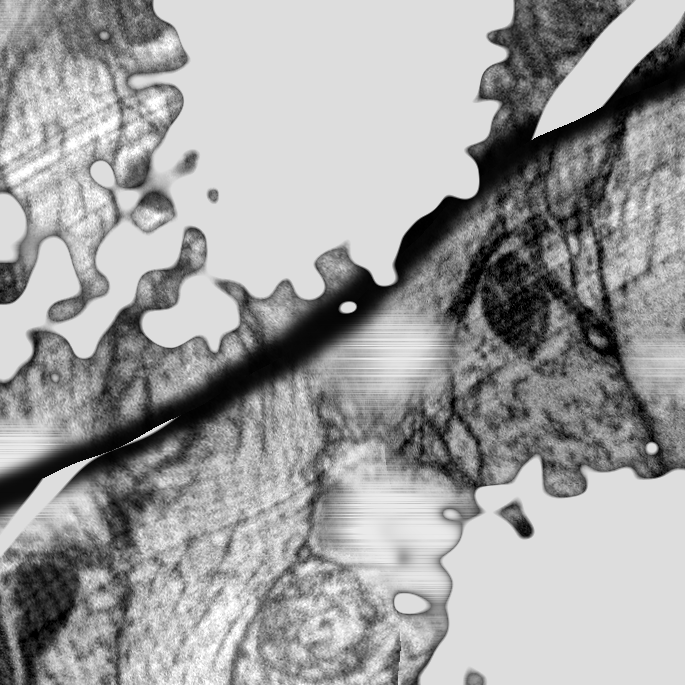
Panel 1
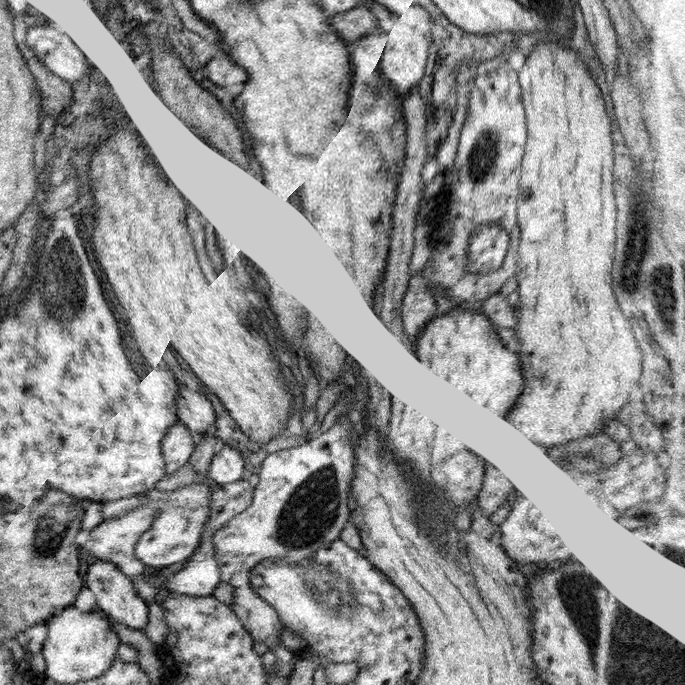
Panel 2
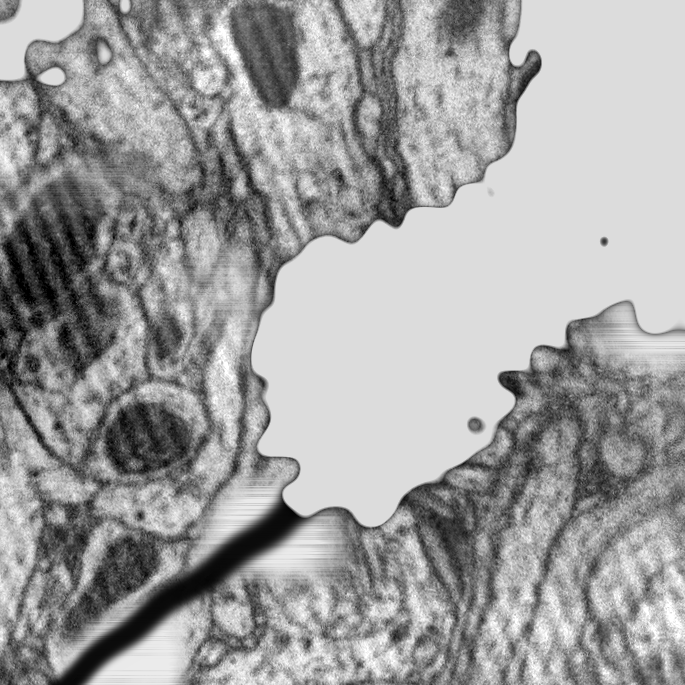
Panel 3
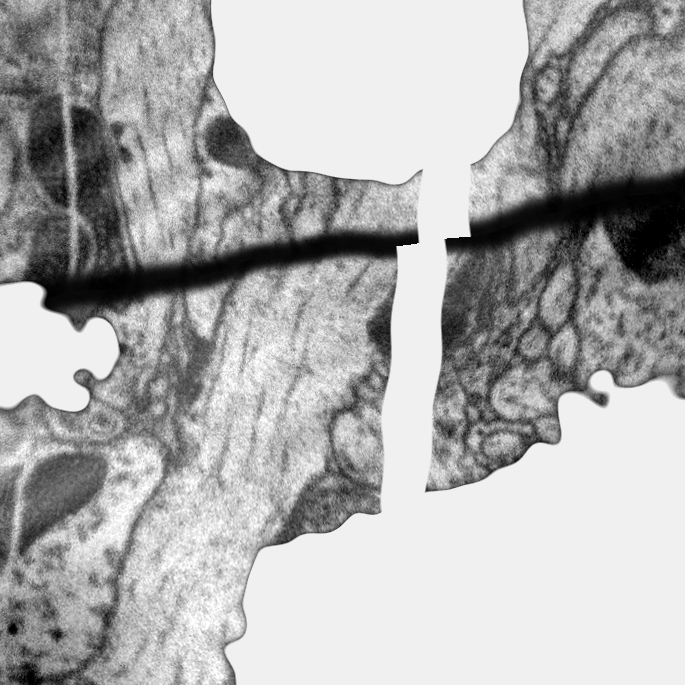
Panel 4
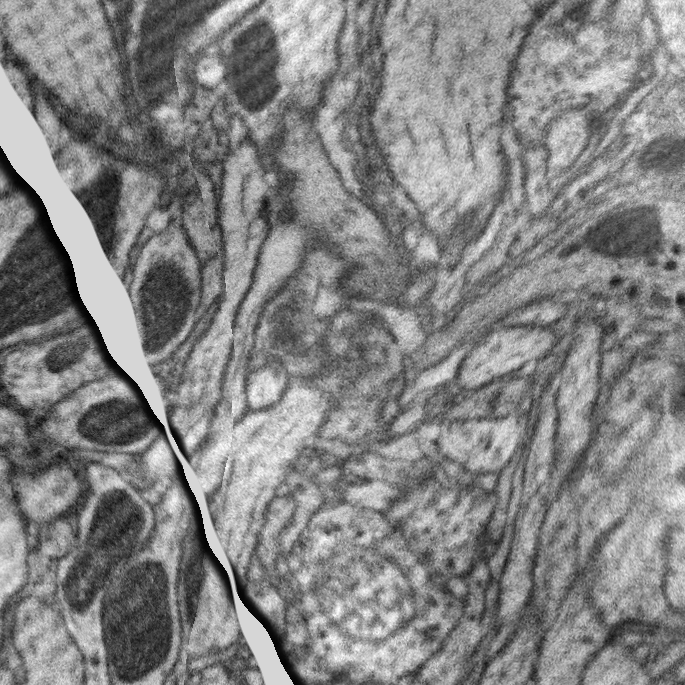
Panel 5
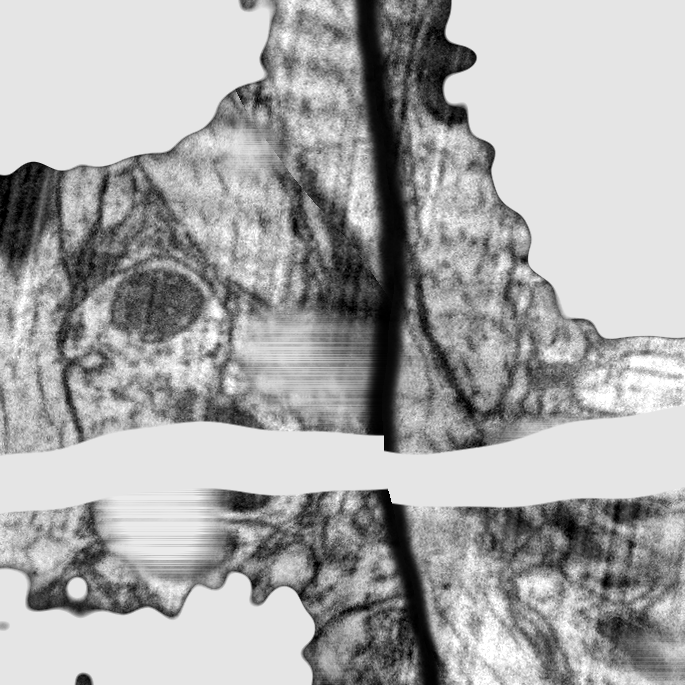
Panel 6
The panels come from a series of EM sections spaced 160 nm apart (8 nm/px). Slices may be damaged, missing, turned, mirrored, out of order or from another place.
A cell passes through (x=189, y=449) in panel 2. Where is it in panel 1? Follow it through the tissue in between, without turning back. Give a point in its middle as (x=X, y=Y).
(x=460, y=444)

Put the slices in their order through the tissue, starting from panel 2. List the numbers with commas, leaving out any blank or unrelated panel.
2, 1, 4, 6, 3, 5

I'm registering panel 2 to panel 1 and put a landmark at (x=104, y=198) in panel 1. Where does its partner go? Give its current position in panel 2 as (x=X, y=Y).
(x=534, y=165)

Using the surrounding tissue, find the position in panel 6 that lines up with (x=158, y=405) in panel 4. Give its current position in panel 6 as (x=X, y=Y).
(x=552, y=558)

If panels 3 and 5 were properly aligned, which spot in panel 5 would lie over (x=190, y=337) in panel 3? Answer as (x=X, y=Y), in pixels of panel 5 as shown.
(x=183, y=337)

